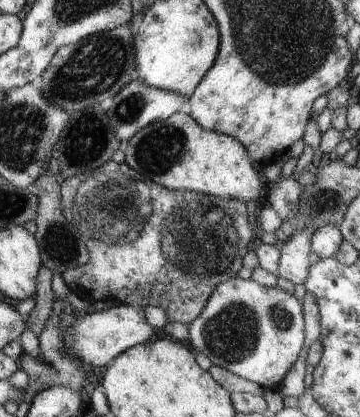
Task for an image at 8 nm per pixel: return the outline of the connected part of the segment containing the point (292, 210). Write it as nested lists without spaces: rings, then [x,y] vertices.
[[[278,177],[266,188],[266,203],[280,215],[283,222],[287,221],[298,214],[298,203],[303,190],[304,186],[291,177]]]

